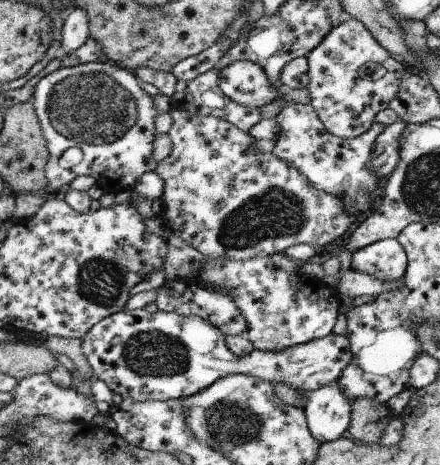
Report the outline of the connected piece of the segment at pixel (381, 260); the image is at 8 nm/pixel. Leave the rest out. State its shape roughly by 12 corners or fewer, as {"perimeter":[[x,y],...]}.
{"perimeter":[[395,238],[353,252],[350,267],[382,281],[406,271]]}

